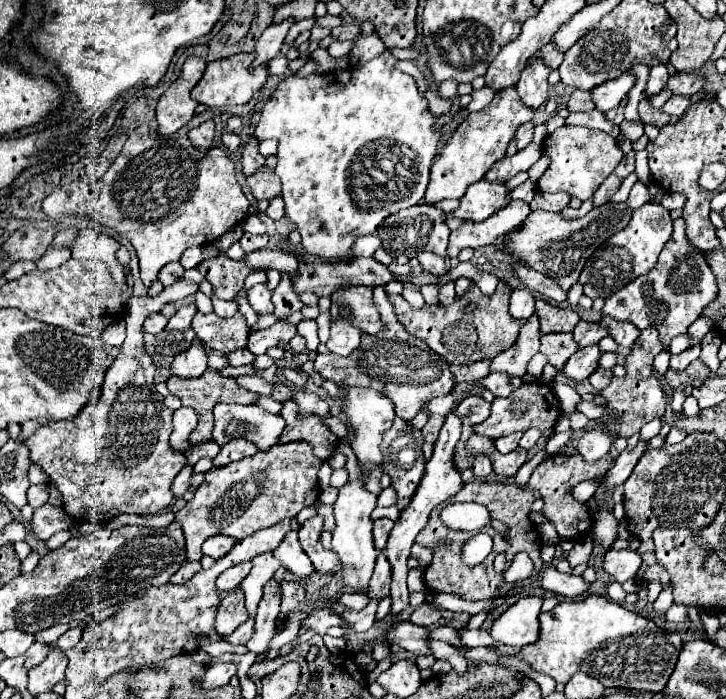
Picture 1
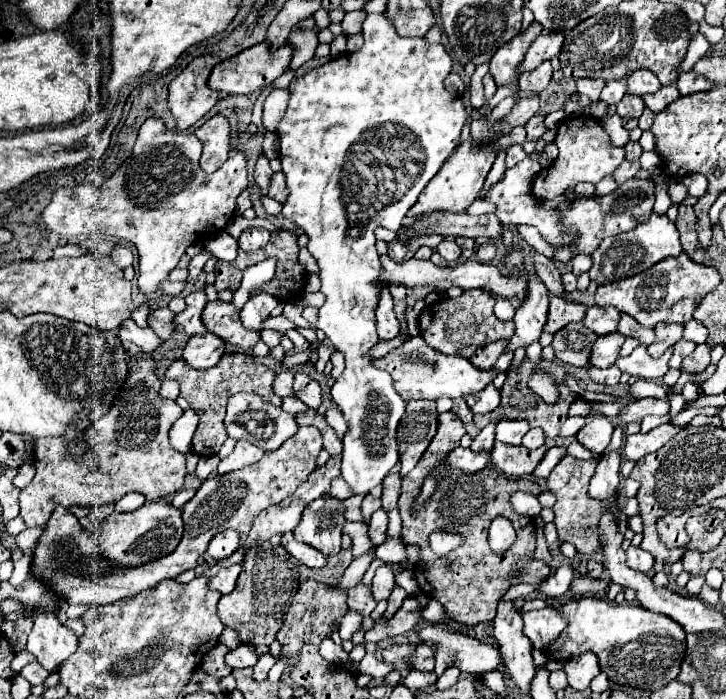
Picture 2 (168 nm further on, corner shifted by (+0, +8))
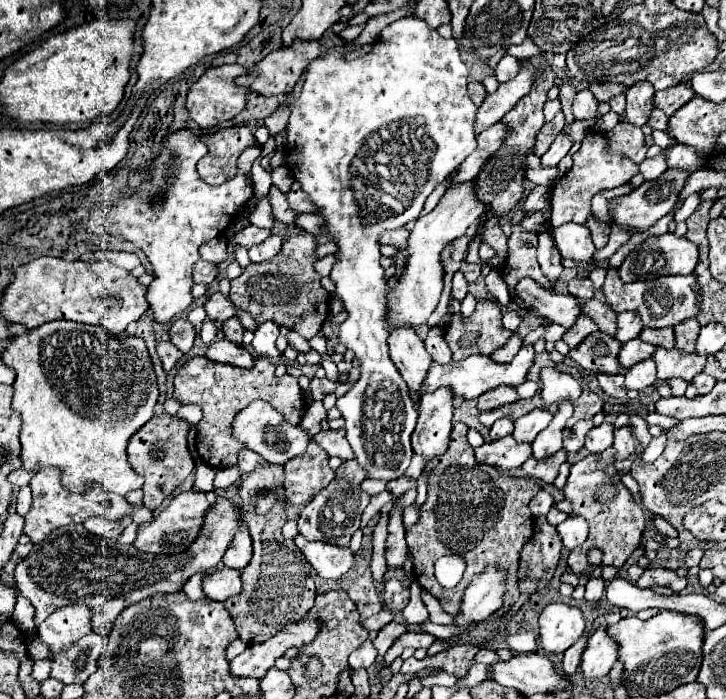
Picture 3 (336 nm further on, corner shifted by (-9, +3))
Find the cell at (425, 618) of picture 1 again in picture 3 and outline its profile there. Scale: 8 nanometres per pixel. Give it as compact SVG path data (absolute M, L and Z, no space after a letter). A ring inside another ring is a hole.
M392 620L390 624L386 624L380 632L378 632L378 636L376 636L376 640L374 640L374 648L378 650L378 658L376 658L376 662L378 664L384 664L384 654L386 654L386 650L392 646L392 642L398 638L398 636L402 636L406 632L406 624L402 624L402 622L396 622L396 620Z

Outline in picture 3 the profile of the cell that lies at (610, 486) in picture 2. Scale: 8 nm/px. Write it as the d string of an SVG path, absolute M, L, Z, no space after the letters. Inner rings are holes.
M622 426L614 432L614 460L628 460L636 452L636 438L628 426Z

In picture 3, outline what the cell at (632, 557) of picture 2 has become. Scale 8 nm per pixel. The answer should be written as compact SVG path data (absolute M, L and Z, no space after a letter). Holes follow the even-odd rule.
M650 566L642 572L642 576L636 580L636 586L640 588L652 588L652 586L670 586L674 592L682 592L686 588L688 580L684 576L678 576L674 570Z

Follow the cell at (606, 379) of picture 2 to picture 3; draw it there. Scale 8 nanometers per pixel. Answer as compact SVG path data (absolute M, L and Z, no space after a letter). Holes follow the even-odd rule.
M598 374L600 388L614 398L624 398L626 396L626 386L624 386L624 374L608 376L608 374Z

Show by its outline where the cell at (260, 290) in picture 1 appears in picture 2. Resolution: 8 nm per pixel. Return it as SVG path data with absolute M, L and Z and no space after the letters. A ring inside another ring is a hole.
M259 293L255 297L251 297L243 311L241 311L241 323L245 323L245 327L249 327L251 331L261 333L263 331L263 321L271 315L271 311L279 305L279 301L267 293Z

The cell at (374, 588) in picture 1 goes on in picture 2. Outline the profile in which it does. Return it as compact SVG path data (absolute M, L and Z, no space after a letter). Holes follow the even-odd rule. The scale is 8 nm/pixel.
M379 567L375 571L375 577L373 577L373 583L371 583L371 591L373 591L373 597L375 601L381 601L381 599L387 599L391 595L395 587L395 577L393 577L393 571L389 567Z

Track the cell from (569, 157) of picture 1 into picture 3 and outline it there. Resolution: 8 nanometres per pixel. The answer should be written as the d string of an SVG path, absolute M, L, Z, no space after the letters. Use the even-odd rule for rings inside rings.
M588 132L584 136L580 150L572 156L572 160L574 160L572 170L562 180L556 180L554 186L552 186L552 196L550 196L550 208L552 208L550 224L552 226L564 224L564 222L584 224L586 218L590 216L590 198L596 192L606 190L606 188L622 186L634 174L638 174L638 164L634 164L628 156L610 154L606 148L608 148L608 142L606 142L604 134Z

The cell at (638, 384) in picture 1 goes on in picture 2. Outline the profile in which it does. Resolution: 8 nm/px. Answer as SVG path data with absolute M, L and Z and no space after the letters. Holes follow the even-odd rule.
M657 323L655 325L655 343L649 345L651 357L661 357L669 347L673 347L683 337L681 323Z

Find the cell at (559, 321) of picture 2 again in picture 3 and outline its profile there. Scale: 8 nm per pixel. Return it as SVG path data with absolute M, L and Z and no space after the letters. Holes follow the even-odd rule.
M578 316L578 320L568 328L568 332L562 336L562 340L570 346L576 348L590 332L596 332L598 326L594 324L594 320L590 320L588 316Z

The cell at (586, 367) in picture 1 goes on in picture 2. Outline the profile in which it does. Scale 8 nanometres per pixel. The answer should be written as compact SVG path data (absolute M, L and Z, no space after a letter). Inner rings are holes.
M609 333L609 335L599 337L591 351L591 365L599 369L607 369L615 365L623 343L625 343L625 337L621 333Z

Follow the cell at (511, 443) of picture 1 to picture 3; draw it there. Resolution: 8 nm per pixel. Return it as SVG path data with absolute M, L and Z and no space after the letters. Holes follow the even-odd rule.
M536 408L534 412L530 412L530 414L526 414L526 416L522 416L522 418L518 418L516 422L514 422L514 438L516 438L516 442L520 442L520 444L532 444L534 442L534 438L538 436L538 432L542 432L548 424L550 424L550 420L552 420L554 416L548 412L548 410L540 410L540 408Z

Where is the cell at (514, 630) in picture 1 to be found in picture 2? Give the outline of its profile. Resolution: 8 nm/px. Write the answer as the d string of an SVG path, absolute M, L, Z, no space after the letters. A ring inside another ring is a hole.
M551 605L545 609L539 609L539 611L523 613L523 621L525 621L523 631L531 639L535 649L545 649L567 627L565 619Z

